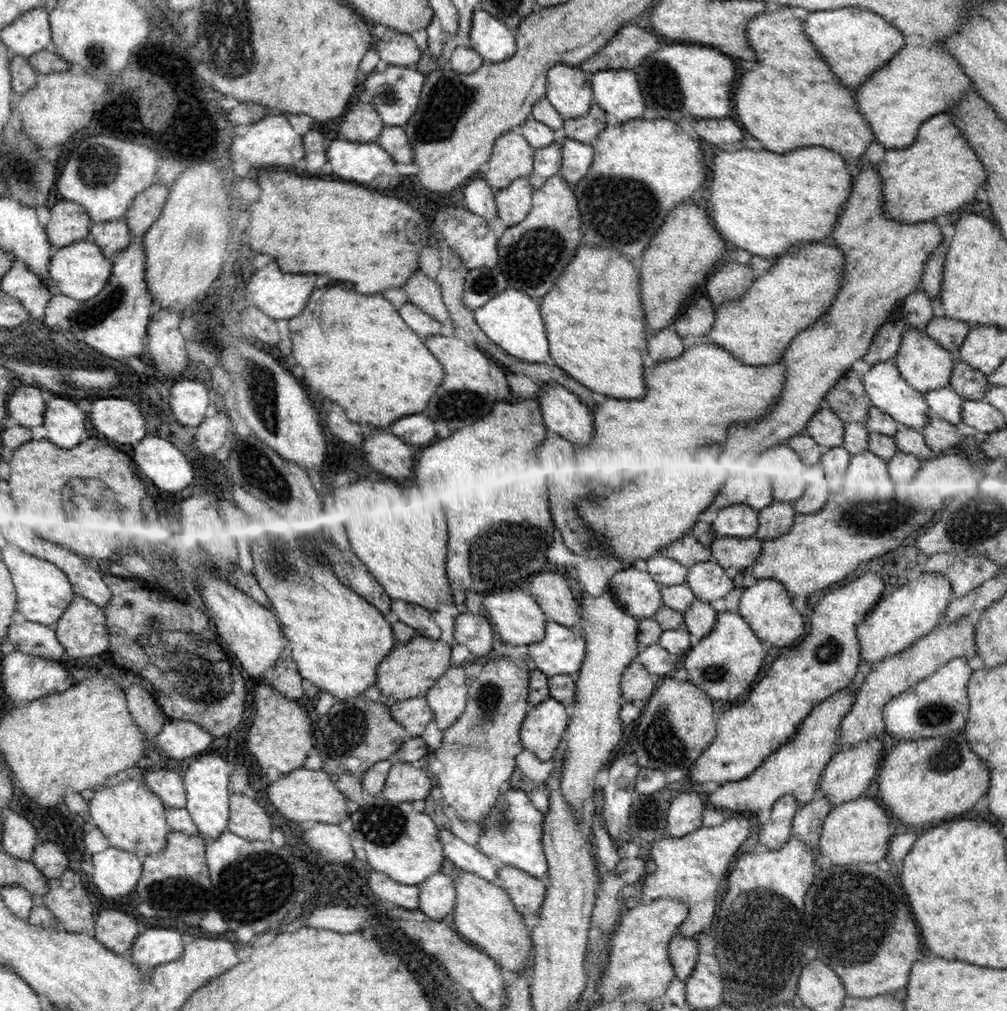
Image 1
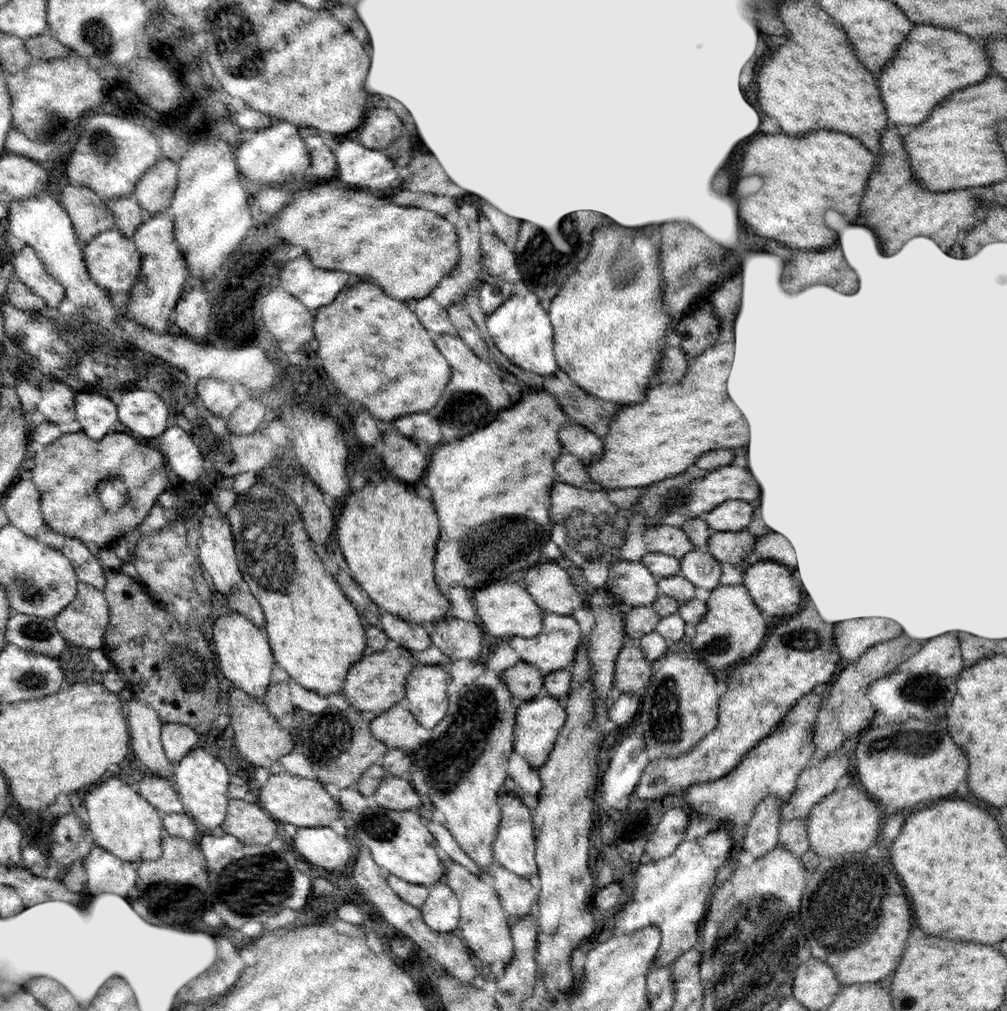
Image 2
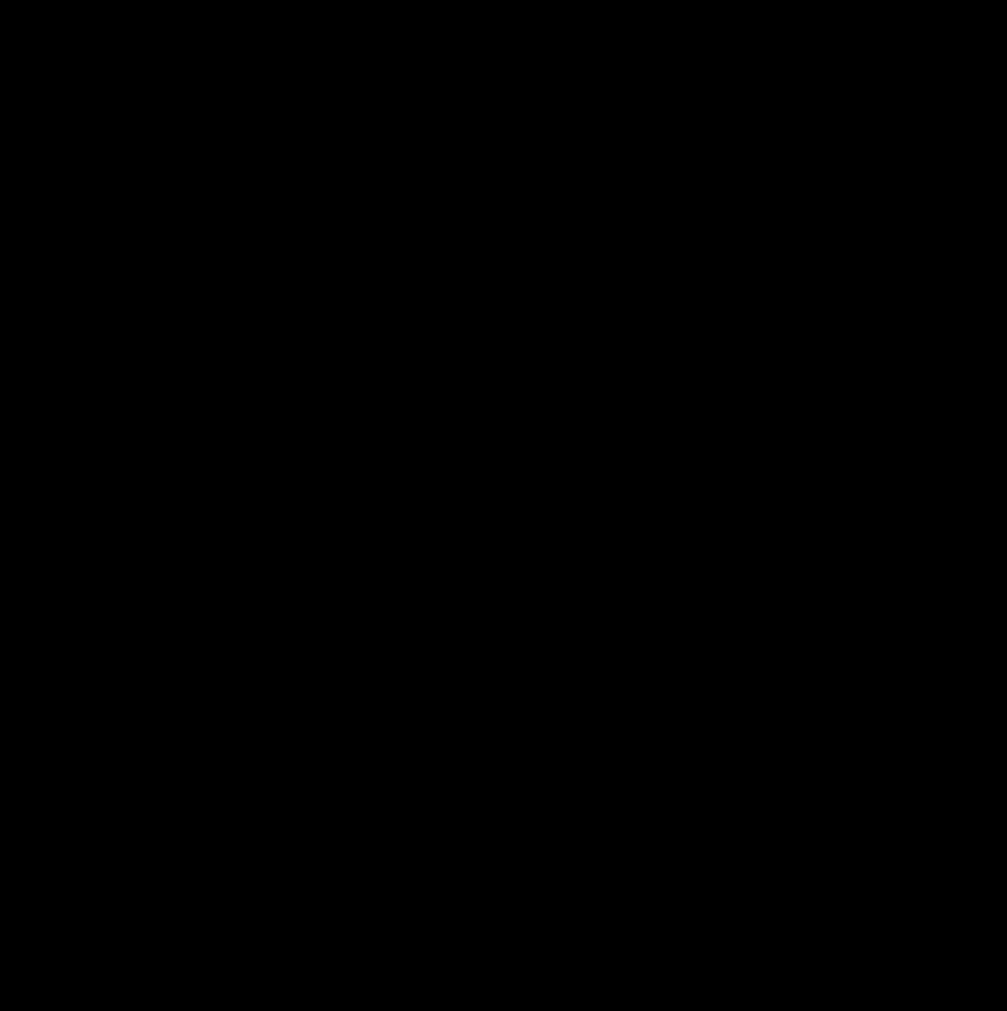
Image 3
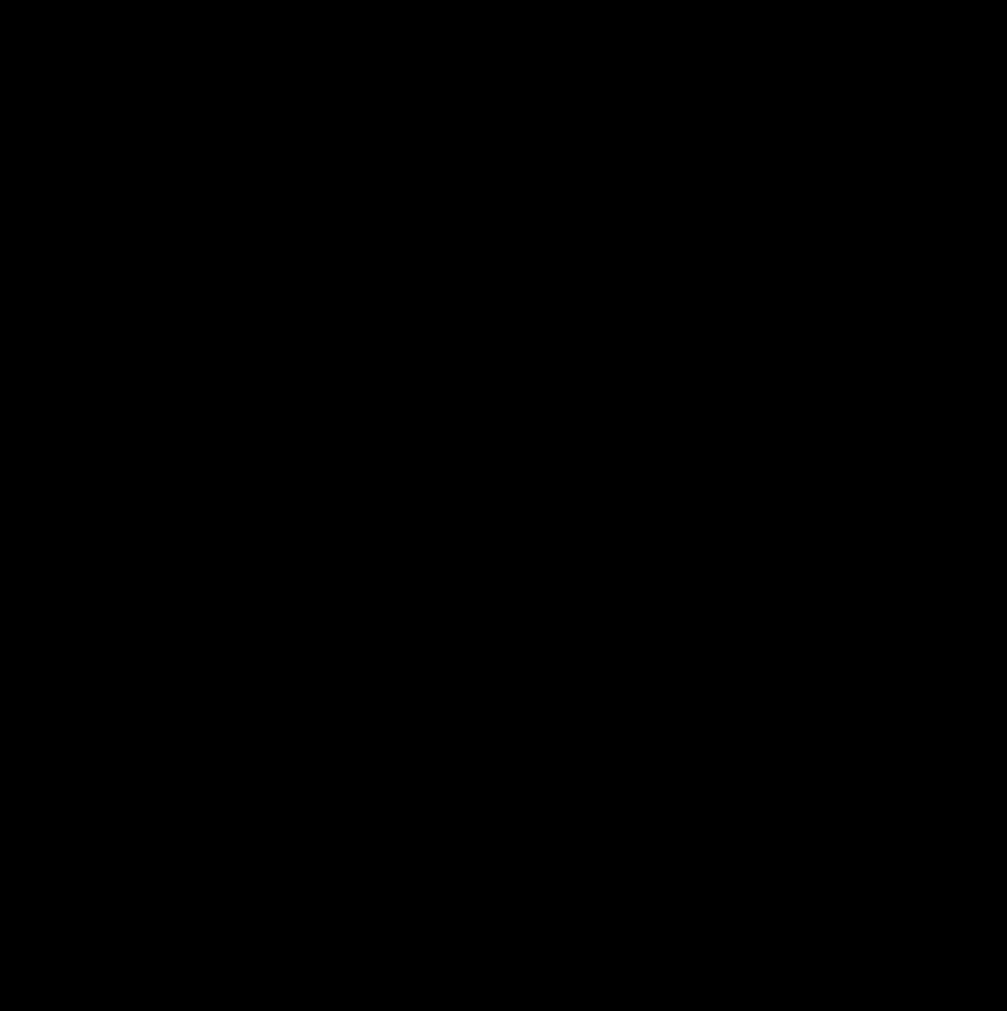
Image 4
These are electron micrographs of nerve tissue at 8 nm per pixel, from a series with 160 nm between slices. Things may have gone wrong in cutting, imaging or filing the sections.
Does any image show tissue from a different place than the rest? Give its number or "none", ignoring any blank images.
none

